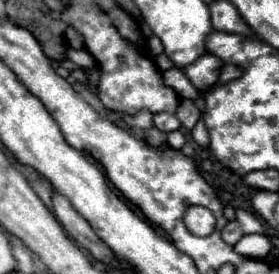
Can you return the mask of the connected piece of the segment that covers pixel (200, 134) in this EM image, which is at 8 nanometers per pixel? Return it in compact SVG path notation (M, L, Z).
M202 119L194 125L194 129L192 129L192 137L194 137L194 141L196 141L202 149L206 149L206 147L208 147L210 139L208 139L208 131L206 131L206 127L204 127Z

